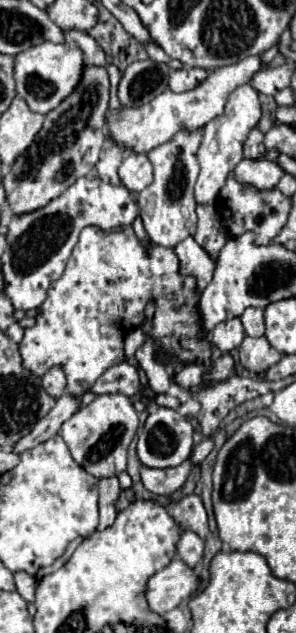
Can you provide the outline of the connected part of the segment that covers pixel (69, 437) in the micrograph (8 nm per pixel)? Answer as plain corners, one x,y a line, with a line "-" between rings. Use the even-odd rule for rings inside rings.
100,394
94,402
80,408
70,420
62,424
60,436
70,448
70,454
78,466
96,478
118,476
126,470
126,450
138,430
138,414
132,400
124,394

